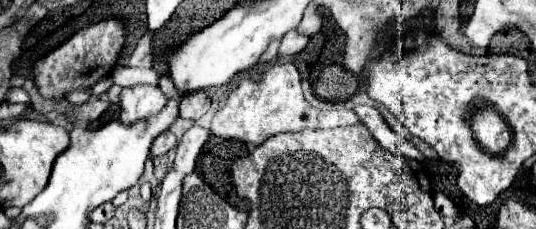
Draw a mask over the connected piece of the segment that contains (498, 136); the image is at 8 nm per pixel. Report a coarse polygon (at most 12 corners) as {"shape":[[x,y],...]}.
{"shape":[[481,107],[471,117],[479,145],[501,153],[511,129],[497,111]]}

